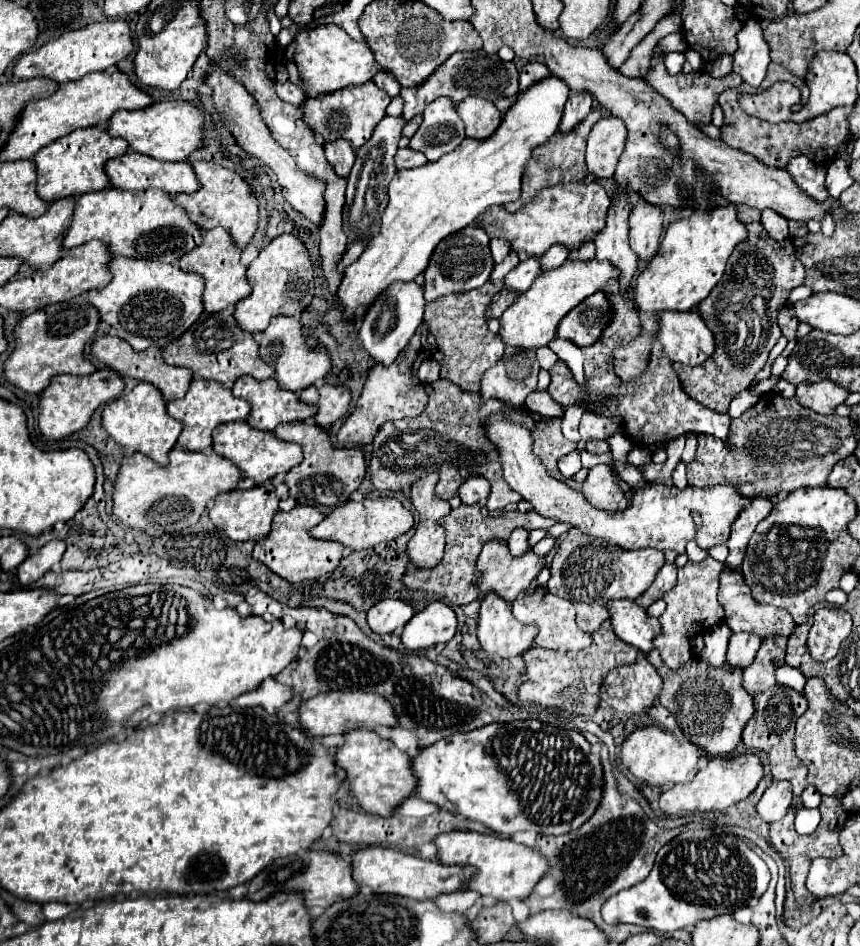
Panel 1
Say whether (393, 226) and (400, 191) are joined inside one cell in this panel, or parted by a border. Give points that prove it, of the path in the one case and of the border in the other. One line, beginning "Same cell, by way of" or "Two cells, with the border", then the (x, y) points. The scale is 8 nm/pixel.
Same cell, by way of (406, 209)

